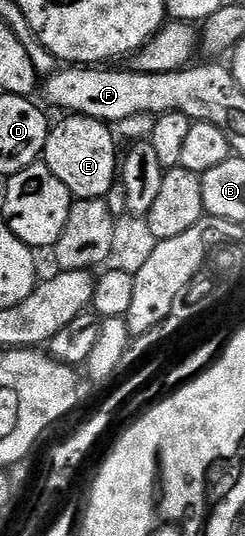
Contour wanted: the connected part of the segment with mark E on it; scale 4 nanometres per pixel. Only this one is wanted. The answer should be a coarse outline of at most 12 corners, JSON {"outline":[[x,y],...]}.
{"outline":[[91,117],[50,126],[42,164],[72,198],[106,198],[115,137]]}

